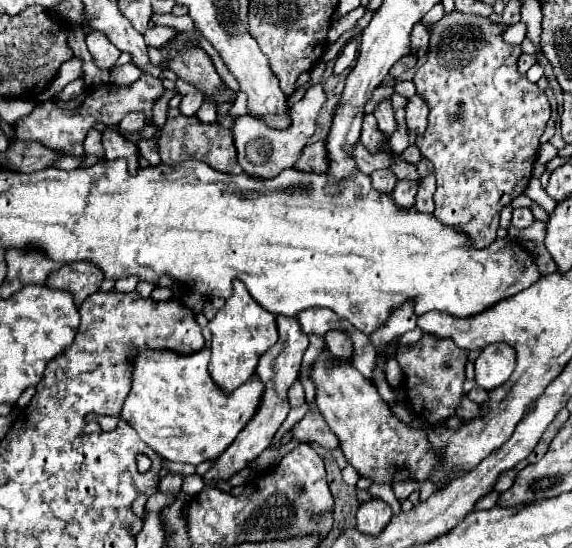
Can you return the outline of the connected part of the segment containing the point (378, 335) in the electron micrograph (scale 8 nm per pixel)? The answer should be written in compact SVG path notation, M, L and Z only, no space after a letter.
M402 303L396 311L392 311L392 315L388 315L388 323L384 323L384 327L378 327L376 331L372 331L370 335L370 343L374 349L378 349L384 343L390 343L392 339L404 335L406 331L412 331L416 327L416 313L412 303Z

